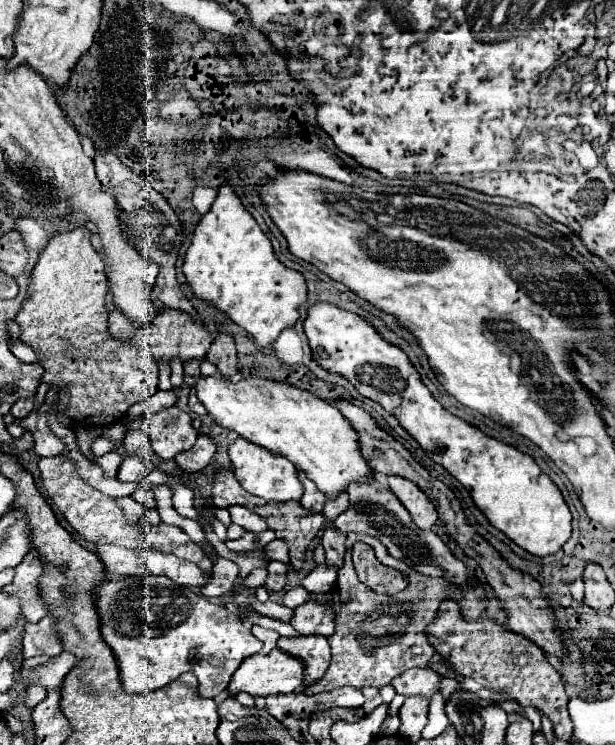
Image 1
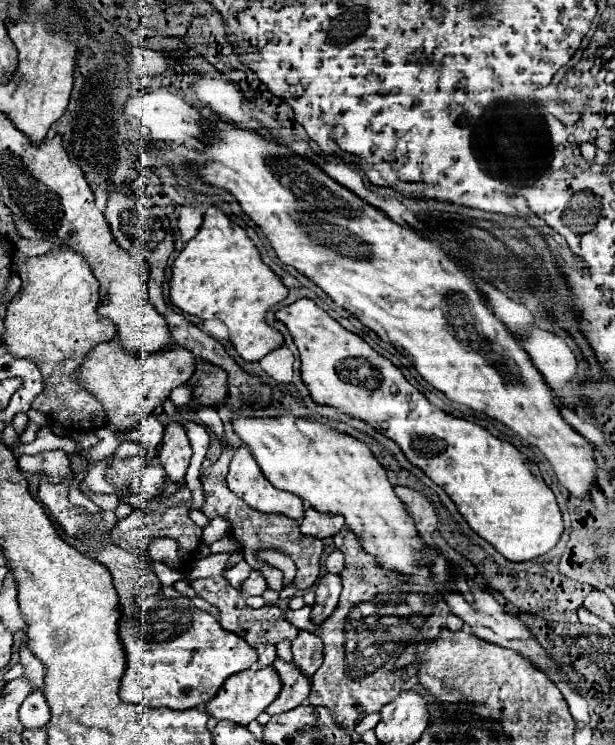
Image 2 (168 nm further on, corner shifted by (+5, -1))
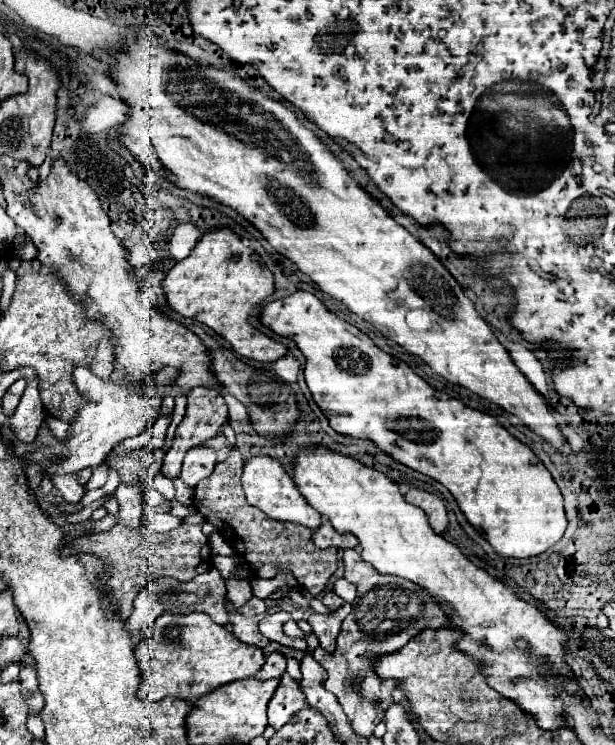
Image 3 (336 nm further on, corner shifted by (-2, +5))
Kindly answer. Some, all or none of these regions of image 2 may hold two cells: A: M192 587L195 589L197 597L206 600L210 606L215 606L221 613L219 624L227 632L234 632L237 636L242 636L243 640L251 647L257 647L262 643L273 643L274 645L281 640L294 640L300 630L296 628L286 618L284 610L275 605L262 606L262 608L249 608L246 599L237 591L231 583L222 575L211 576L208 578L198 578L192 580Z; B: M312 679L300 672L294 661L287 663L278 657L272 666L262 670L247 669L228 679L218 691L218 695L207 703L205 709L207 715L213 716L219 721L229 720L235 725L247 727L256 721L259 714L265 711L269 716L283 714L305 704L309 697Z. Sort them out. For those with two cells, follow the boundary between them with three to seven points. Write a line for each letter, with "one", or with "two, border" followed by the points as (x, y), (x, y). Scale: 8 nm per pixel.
A: one
B: two, border (272, 666), (281, 684), (278, 693), (264, 710)

